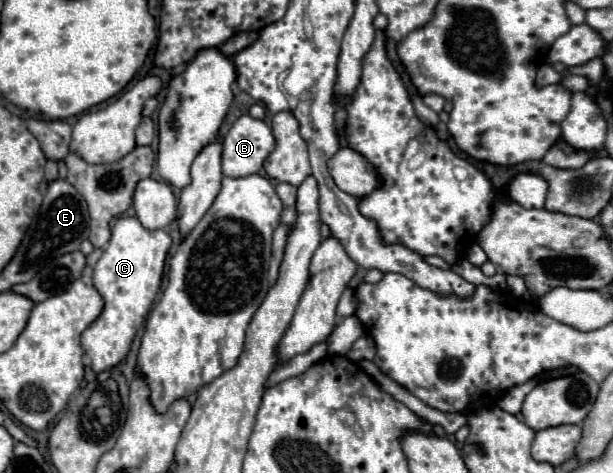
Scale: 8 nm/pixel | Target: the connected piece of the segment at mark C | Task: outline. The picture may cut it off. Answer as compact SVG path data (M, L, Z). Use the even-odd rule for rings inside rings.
M120 217L112 227L108 249L94 267L94 287L104 299L104 311L82 333L82 349L92 361L92 371L100 373L116 367L130 351L138 327L144 323L162 283L164 261L172 239L166 231L150 231L136 217Z

